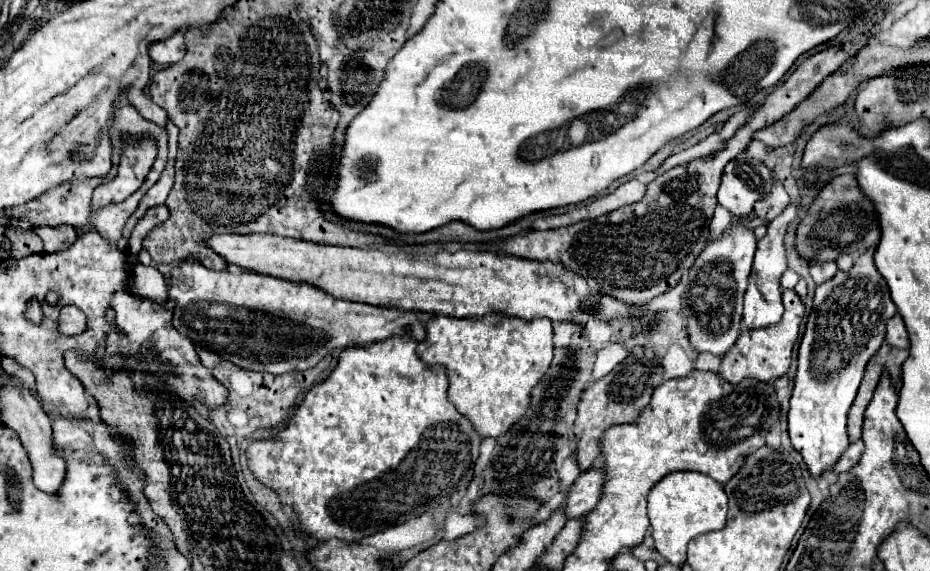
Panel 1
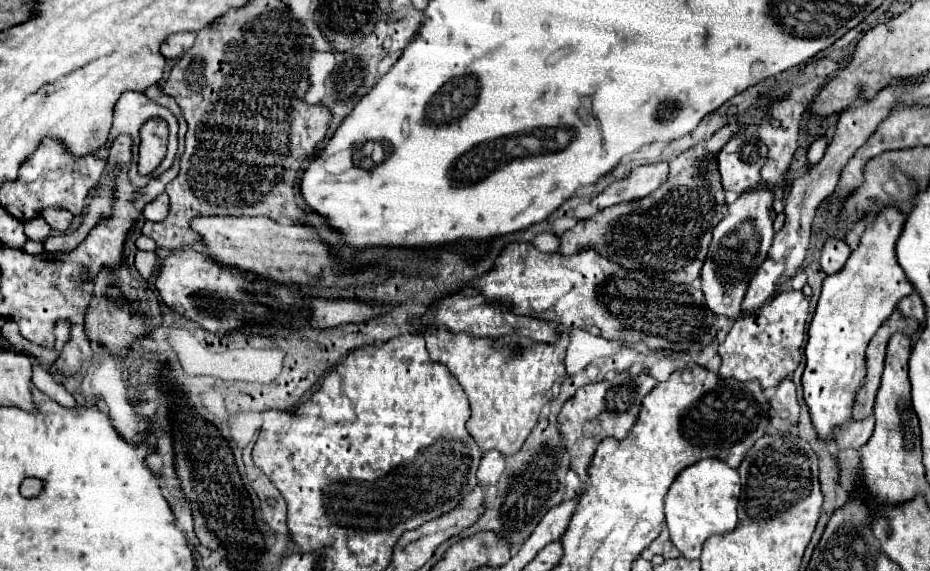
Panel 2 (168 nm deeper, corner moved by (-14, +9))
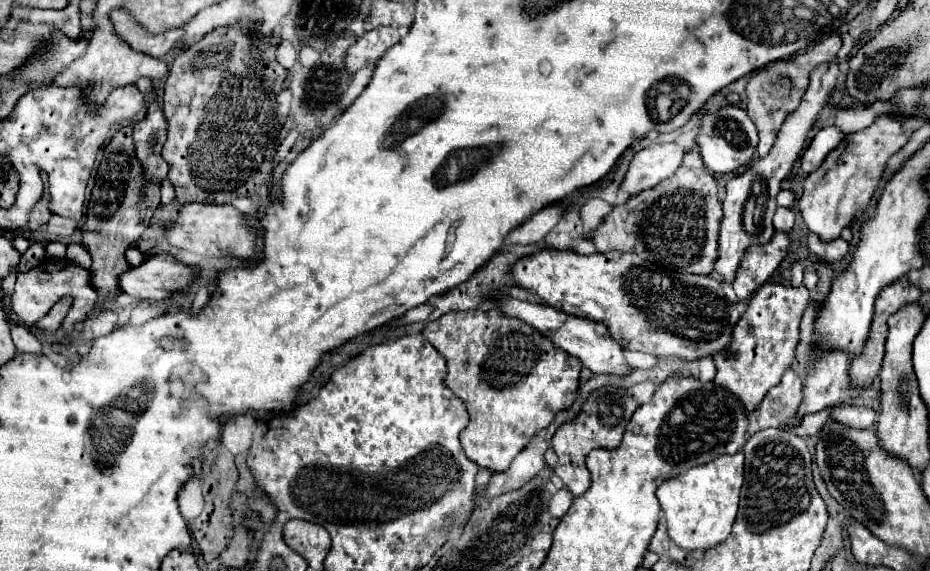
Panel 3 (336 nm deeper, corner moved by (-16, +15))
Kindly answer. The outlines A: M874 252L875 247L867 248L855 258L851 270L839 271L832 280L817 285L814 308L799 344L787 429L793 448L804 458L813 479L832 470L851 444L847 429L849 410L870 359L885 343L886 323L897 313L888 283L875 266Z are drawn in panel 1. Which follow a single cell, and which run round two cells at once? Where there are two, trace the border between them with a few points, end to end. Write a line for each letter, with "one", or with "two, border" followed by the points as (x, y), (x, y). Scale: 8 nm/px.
A: one

